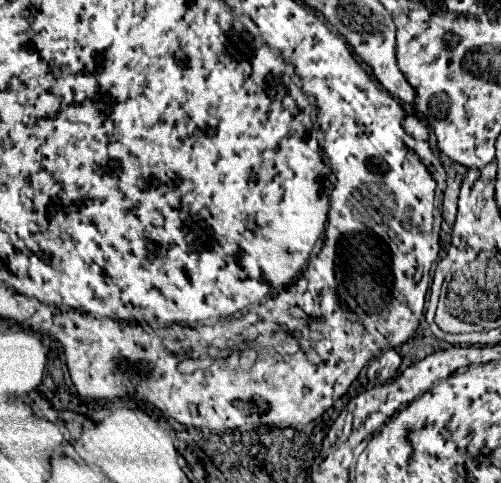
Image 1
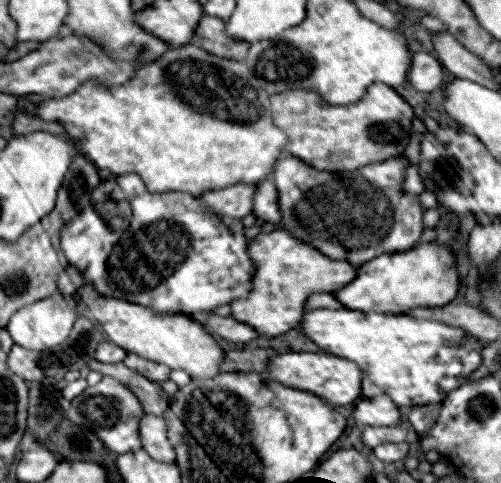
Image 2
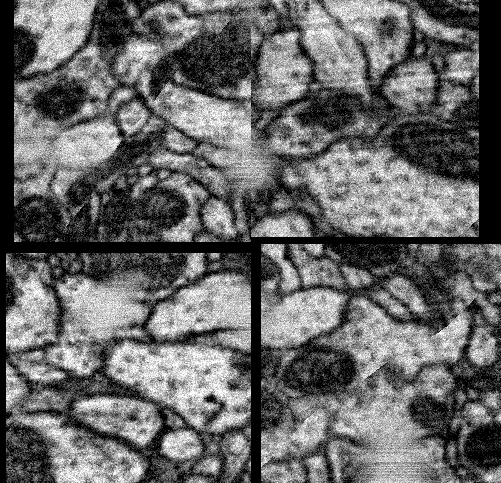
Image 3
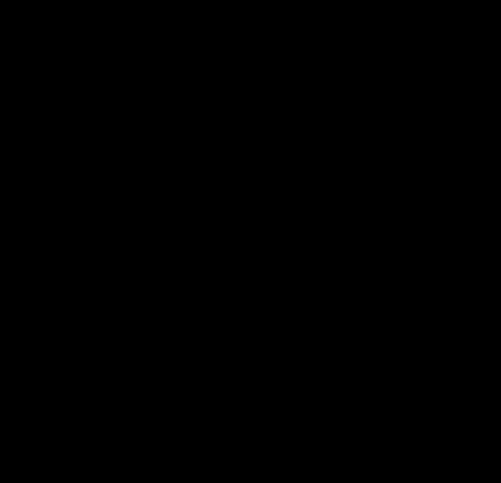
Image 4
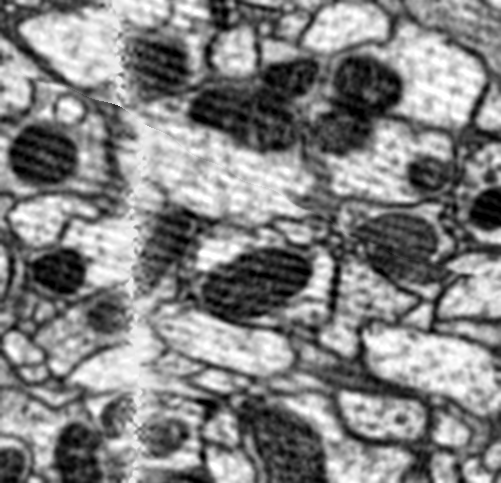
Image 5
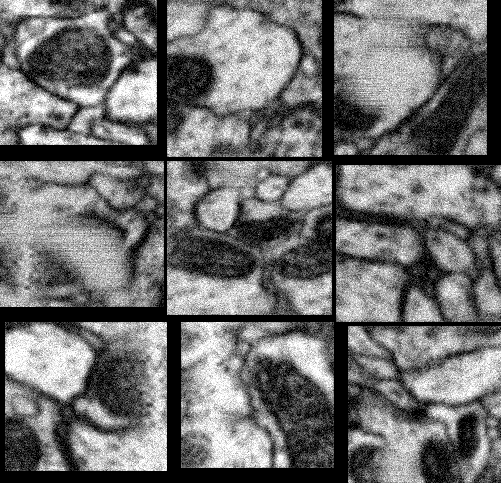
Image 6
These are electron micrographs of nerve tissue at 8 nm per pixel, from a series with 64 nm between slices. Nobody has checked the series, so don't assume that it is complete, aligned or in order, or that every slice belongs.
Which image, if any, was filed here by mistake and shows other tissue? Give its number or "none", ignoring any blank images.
1

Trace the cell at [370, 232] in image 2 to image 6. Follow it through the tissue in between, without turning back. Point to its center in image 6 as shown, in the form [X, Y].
[76, 61]

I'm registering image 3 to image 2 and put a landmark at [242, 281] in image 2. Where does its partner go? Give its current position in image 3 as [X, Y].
[56, 325]

